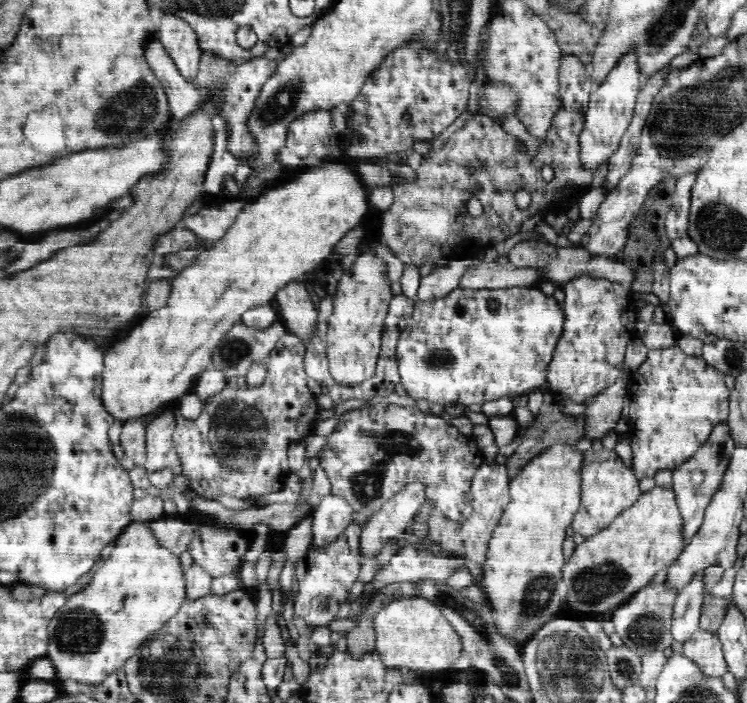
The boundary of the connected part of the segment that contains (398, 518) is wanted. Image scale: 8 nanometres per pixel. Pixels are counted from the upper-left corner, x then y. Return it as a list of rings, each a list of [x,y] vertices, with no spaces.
[[[416,481],[408,483],[398,494],[389,498],[383,508],[372,515],[363,526],[361,554],[363,560],[385,549],[386,542],[405,533],[425,503],[426,487]]]

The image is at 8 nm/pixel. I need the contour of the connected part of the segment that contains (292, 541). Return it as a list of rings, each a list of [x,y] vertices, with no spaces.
[[[310,514],[286,532],[284,539],[284,551],[286,562],[283,570],[295,570],[298,560],[308,554],[308,548],[312,542],[313,515]]]

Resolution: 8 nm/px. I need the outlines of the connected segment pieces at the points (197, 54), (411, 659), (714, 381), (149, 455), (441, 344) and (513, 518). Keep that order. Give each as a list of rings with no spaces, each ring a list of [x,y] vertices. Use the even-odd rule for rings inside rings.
[[[162,11],[156,37],[167,50],[180,75],[192,81],[198,90],[197,82],[194,81],[201,62],[201,47],[197,32],[189,26],[186,19],[168,11]]]
[[[402,597],[392,601],[374,614],[371,624],[375,630],[375,652],[390,669],[449,672],[462,656],[460,635],[442,614],[441,607],[425,598]]]
[[[677,344],[671,347],[661,347],[649,349],[647,352],[646,360],[639,366],[636,370],[628,372],[628,382],[627,382],[627,392],[630,397],[629,403],[629,419],[630,419],[630,432],[629,441],[632,447],[632,453],[634,453],[634,458],[632,458],[632,471],[638,480],[643,477],[654,477],[657,470],[674,470],[674,468],[679,467],[686,459],[689,459],[698,449],[701,447],[710,436],[712,428],[714,428],[715,423],[723,422],[726,423],[729,417],[729,390],[724,383],[723,374],[716,370],[713,366],[710,366],[706,362],[706,359],[702,356],[695,357],[684,353],[680,346]]]
[[[162,410],[146,426],[146,472],[158,472],[171,467],[178,459],[174,446],[173,434],[177,428],[177,416],[174,410]]]
[[[538,285],[478,290],[458,287],[435,301],[416,300],[415,310],[396,344],[400,383],[415,400],[429,400],[446,408],[448,404],[468,407],[502,397],[517,394],[525,397],[534,393],[536,388],[547,383],[546,376],[554,349],[565,330],[565,308],[562,305],[554,295],[546,296]],[[490,299],[497,300],[500,305],[496,314],[489,310]]]
[[[558,443],[545,448],[535,455],[511,478],[509,506],[502,514],[501,524],[494,529],[493,538],[489,543],[486,562],[481,565],[484,570],[482,579],[476,580],[484,591],[487,604],[492,607],[496,629],[510,639],[519,649],[522,642],[530,639],[538,627],[546,624],[556,610],[561,610],[561,603],[566,598],[567,587],[562,584],[561,570],[564,568],[563,544],[568,536],[573,519],[582,505],[582,466],[585,452],[568,443]]]

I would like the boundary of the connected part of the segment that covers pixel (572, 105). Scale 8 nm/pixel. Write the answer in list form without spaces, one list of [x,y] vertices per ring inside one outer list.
[[[564,54],[559,69],[563,107],[582,114],[587,112],[589,99],[595,87],[594,82],[590,82],[589,75],[589,66],[584,65],[574,55]]]

